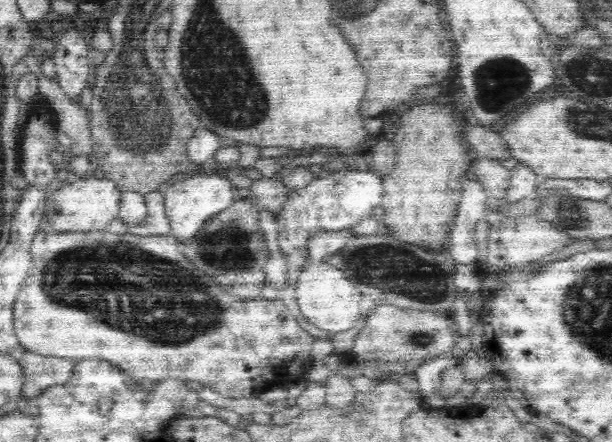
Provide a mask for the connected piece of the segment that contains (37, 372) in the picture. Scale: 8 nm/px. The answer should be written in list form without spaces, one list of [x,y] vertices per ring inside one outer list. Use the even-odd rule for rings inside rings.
[[[26,351],[19,358],[25,375],[22,395],[24,398],[37,397],[49,386],[65,384],[73,376],[75,362],[75,359],[49,357]]]

